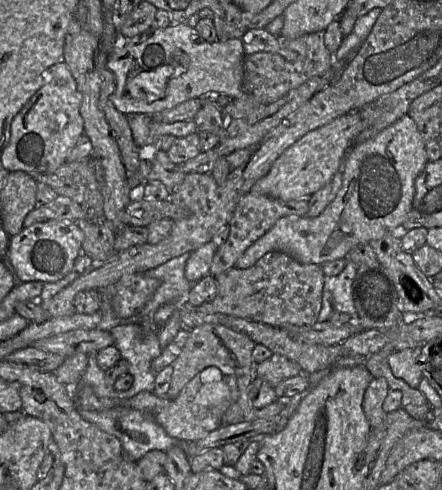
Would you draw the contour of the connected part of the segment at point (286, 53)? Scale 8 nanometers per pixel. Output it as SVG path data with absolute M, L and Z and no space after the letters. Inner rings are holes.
M265 29L249 30L240 40L245 55L252 55L258 52L274 53L289 62L294 62L298 58L298 54L295 51L283 47L282 40L269 34Z

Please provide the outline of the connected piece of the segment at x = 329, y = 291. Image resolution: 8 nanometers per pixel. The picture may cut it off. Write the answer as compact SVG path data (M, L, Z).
M347 260L345 268L339 275L325 276L318 322L329 320L334 312L344 312L350 315L349 323L357 329L357 332L363 331L359 327L359 317L352 293L356 270L355 264Z

